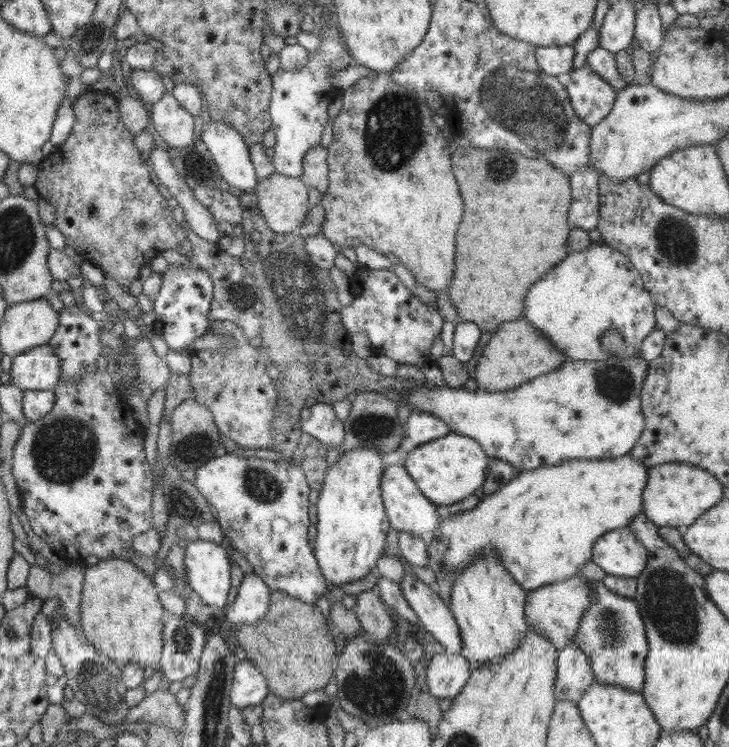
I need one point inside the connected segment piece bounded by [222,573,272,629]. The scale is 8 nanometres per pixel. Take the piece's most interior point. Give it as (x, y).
(253, 599)

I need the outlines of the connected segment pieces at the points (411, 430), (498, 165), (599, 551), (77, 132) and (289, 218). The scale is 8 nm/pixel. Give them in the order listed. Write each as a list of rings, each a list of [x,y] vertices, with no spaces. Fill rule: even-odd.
[[[412,411],[404,425],[406,435],[414,446],[442,438],[451,432],[443,420],[427,412]]]
[[[458,147],[451,156],[451,166],[460,194],[464,198],[464,220],[456,234],[454,276],[446,293],[462,320],[473,322],[482,331],[494,334],[500,323],[522,318],[525,298],[531,284],[567,255],[566,241],[571,231],[567,220],[571,205],[569,176],[548,161],[528,159],[518,152],[505,149]],[[536,258],[552,264],[526,264],[528,260]]]
[[[629,527],[617,528],[596,539],[591,561],[607,574],[636,579],[646,567],[647,550]]]
[[[89,88],[74,102],[72,108],[76,116],[76,124],[74,124],[70,137],[66,139],[64,144],[54,149],[54,151],[38,165],[37,179],[33,184],[34,188],[39,192],[39,196],[48,200],[50,204],[53,204],[53,211],[56,215],[53,226],[64,236],[67,246],[74,248],[84,261],[91,262],[94,266],[101,268],[106,275],[116,280],[116,282],[121,284],[126,290],[129,290],[130,284],[139,278],[140,268],[145,265],[148,266],[153,258],[160,256],[164,251],[172,249],[190,259],[191,256],[193,256],[193,246],[188,238],[186,238],[184,230],[174,221],[173,210],[168,206],[167,200],[150,179],[151,170],[148,166],[148,161],[145,155],[142,154],[133,143],[135,136],[133,136],[126,127],[124,127],[124,123],[120,121],[119,100],[114,98],[108,90],[101,92]]]
[[[278,173],[259,177],[255,188],[257,203],[268,228],[277,234],[296,234],[308,214],[308,185],[301,177],[284,176]]]

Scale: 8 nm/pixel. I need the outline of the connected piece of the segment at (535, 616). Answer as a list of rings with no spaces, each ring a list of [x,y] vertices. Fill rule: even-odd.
[[[580,574],[528,592],[524,614],[527,624],[532,624],[534,629],[540,629],[540,633],[544,633],[544,637],[548,637],[548,641],[554,647],[562,650],[575,642],[581,616],[592,604],[594,604],[594,591],[590,587],[590,580],[586,580]]]

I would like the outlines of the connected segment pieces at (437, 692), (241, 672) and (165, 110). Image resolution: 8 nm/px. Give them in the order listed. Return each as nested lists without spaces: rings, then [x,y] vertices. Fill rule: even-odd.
[[[438,653],[425,658],[427,662],[426,677],[422,685],[429,688],[436,699],[453,700],[460,694],[471,675],[470,663],[458,653]]]
[[[239,657],[235,662],[230,702],[242,710],[248,706],[261,705],[269,695],[265,676],[248,658]]]
[[[164,94],[161,100],[158,100],[154,105],[150,105],[150,108],[150,113],[152,113],[150,120],[152,120],[151,124],[154,126],[154,130],[170,147],[184,148],[195,141],[194,127],[196,118],[190,112],[187,112],[172,94]]]

